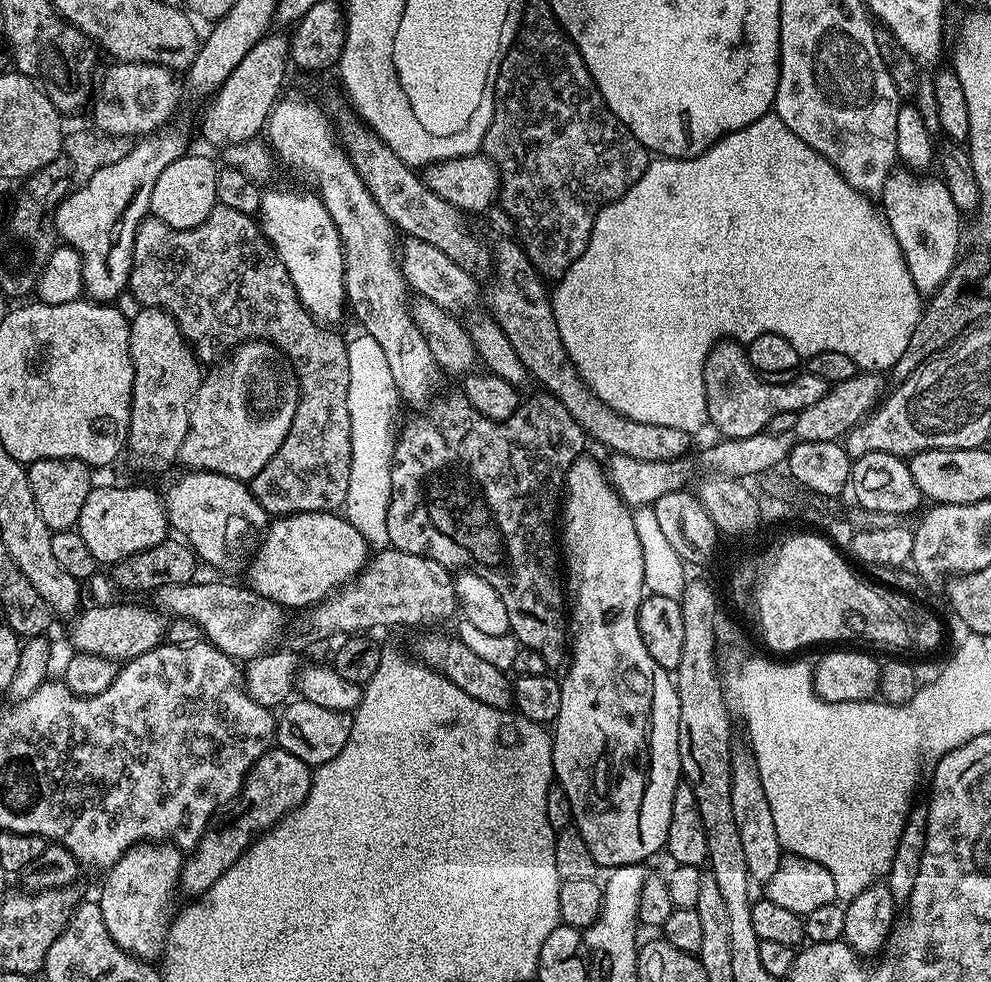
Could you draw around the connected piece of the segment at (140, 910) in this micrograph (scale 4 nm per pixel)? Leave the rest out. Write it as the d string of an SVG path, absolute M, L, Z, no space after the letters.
M170 842L136 844L112 868L107 869L98 903L102 922L119 948L145 962L156 962L164 955L168 927L174 919L172 899L178 896L180 871L185 857Z

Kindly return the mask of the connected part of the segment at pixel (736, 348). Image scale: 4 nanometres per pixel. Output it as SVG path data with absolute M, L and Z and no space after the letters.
M721 340L712 347L704 367L704 385L711 427L716 427L721 432L719 435L726 440L750 438L765 431L774 414L806 410L806 406L814 406L814 402L825 396L830 387L822 378L804 378L790 384L771 384L769 380L757 376L750 366L747 351L734 340Z

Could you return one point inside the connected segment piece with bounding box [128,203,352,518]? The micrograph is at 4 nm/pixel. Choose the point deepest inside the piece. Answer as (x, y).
(223, 283)

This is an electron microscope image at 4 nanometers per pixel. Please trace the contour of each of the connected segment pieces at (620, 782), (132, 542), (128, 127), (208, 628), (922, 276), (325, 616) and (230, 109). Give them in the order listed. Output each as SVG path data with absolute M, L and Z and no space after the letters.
M582 454L574 461L568 471L568 479L564 482L564 491L562 493L562 523L559 525L558 532L562 537L562 564L566 569L566 588L570 593L570 663L563 673L560 680L560 689L562 690L562 707L558 710L558 718L554 722L554 731L551 733L552 738L552 774L555 783L562 786L562 790L566 790L566 798L570 798L570 810L574 826L582 834L582 838L586 841L586 847L590 849L590 854L594 854L594 862L597 866L604 870L613 868L621 868L622 866L630 866L631 864L644 864L655 854L656 851L663 849L668 842L668 831L670 830L670 809L674 806L674 790L682 782L682 773L680 770L680 755L678 754L678 694L676 693L675 679L670 675L669 669L658 666L658 662L654 662L654 658L650 658L650 652L646 650L646 644L642 642L642 634L638 630L638 610L640 603L643 602L646 595L643 578L643 554L642 546L639 545L638 535L634 530L633 509L624 503L624 499L617 494L616 489L607 478L605 469L596 460L591 460L588 454Z
M93 487L82 506L76 528L100 566L111 566L130 554L150 550L170 536L168 515L161 493L152 488Z
M112 62L99 77L90 100L95 131L105 136L143 138L159 132L169 123L180 104L177 73L161 64L126 64Z
M212 580L209 584L171 584L162 586L154 594L155 607L165 617L189 619L203 632L203 639L222 654L237 662L247 662L256 656L263 656L273 647L276 635L284 628L285 609L258 594L253 588L236 584L223 584Z
M894 170L886 178L882 193L884 218L894 238L898 238L910 278L914 278L914 286L921 294L931 294L944 285L961 251L962 214L958 206L954 206L954 198L950 198L950 190L943 180L930 175L917 174L911 170Z
M391 546L377 551L369 559L364 568L343 588L331 596L311 605L307 609L308 617L304 620L304 628L316 640L324 640L327 636L344 638L349 634L368 634L371 628L392 628L395 624L436 624L439 620L448 620L457 615L456 581L453 573L425 556L406 554Z
M269 34L252 47L250 54L234 66L234 74L226 78L226 82L211 93L208 109L204 112L204 121L200 128L204 136L212 144L227 146L241 144L259 137L265 131L268 115L277 100L281 99L280 87L288 76L290 69L290 40L287 35Z

